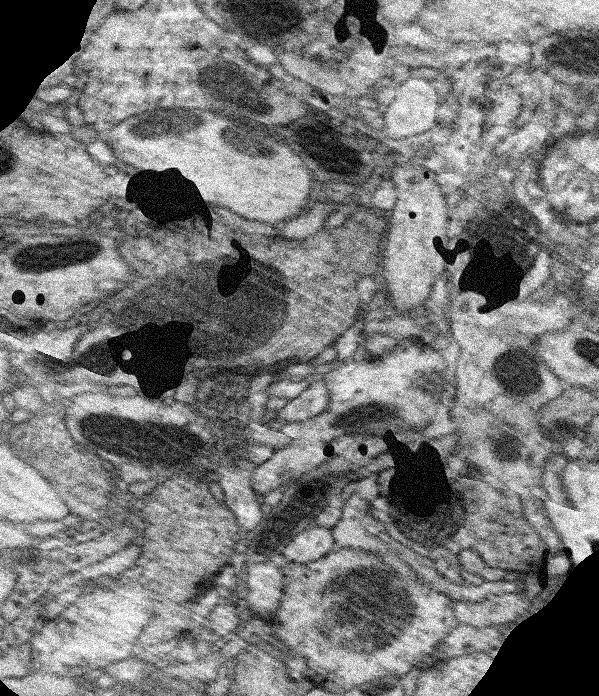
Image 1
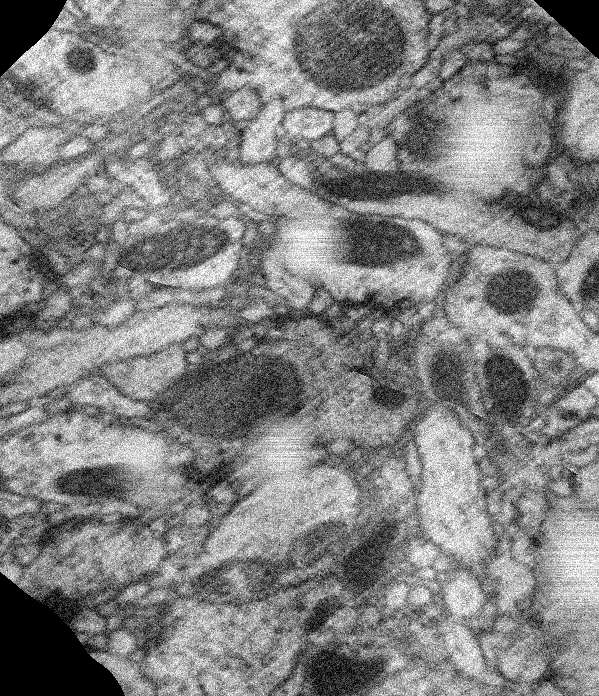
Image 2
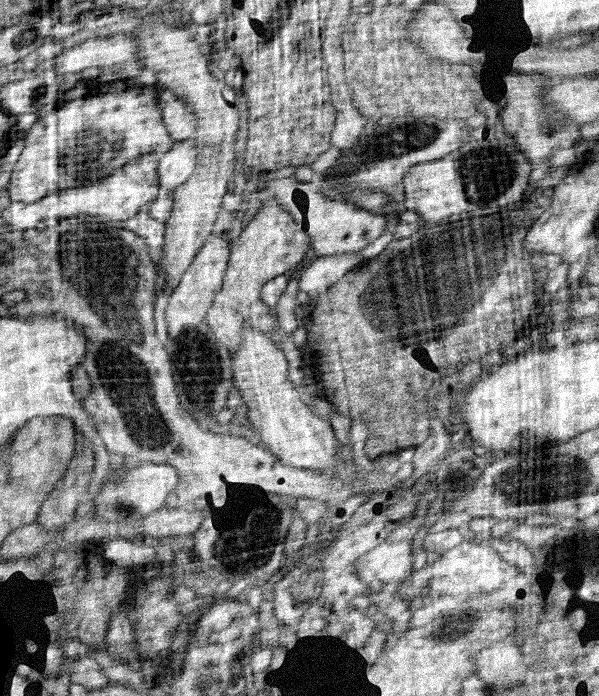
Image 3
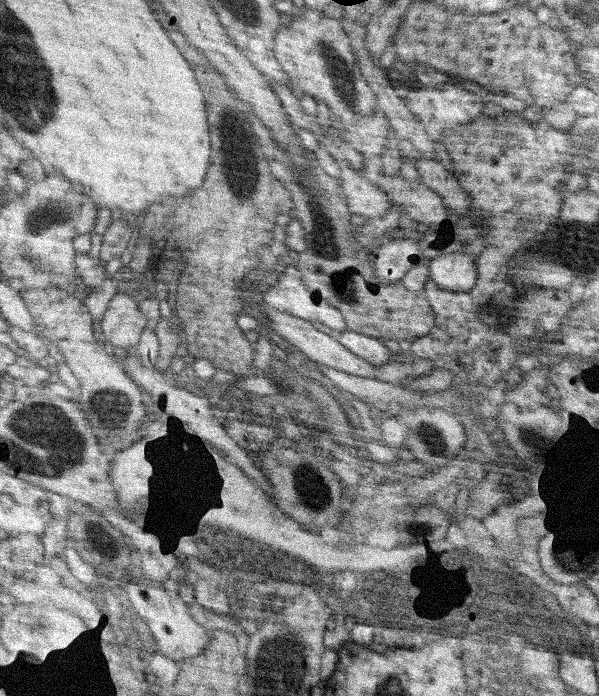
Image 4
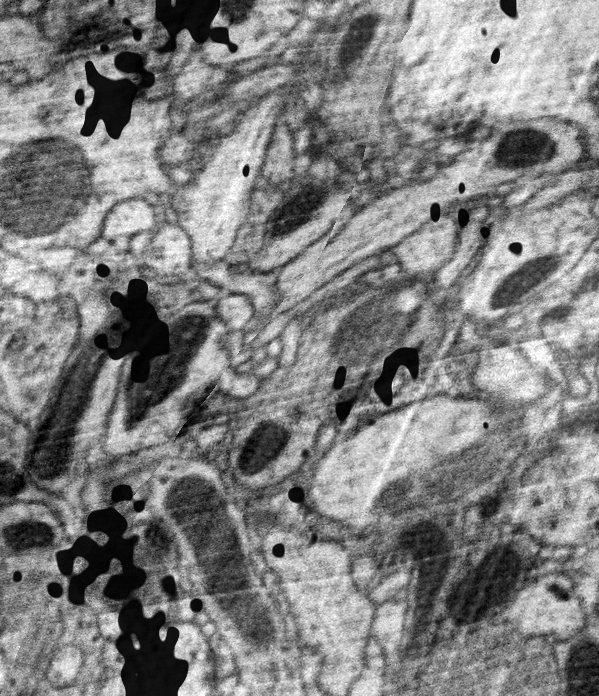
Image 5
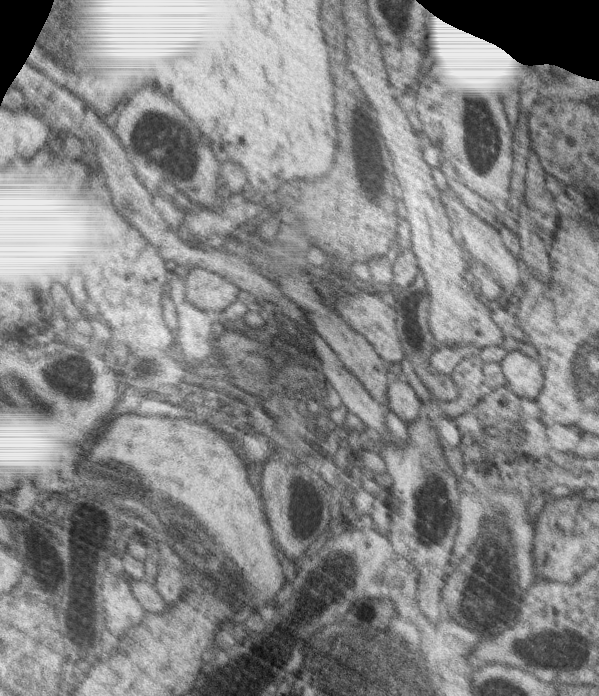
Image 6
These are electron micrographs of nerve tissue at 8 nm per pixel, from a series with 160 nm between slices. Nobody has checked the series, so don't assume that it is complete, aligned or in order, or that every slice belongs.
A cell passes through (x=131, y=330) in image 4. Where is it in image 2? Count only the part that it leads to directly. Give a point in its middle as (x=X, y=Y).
(x=144, y=377)

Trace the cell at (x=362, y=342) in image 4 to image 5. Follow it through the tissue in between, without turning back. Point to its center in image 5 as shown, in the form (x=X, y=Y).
(x=235, y=310)

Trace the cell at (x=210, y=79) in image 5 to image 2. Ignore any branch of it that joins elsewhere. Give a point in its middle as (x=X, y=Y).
(x=164, y=74)

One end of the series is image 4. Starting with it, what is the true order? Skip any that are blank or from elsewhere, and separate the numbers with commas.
4, 6, 5, 2, 1, 3

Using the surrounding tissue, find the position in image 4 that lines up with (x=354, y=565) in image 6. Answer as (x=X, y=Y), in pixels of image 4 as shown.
(x=370, y=506)

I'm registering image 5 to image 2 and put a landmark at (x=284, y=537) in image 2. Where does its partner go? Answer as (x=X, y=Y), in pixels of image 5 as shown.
(x=446, y=453)

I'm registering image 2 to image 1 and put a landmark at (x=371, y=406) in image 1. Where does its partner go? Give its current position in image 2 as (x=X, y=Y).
(x=353, y=257)

